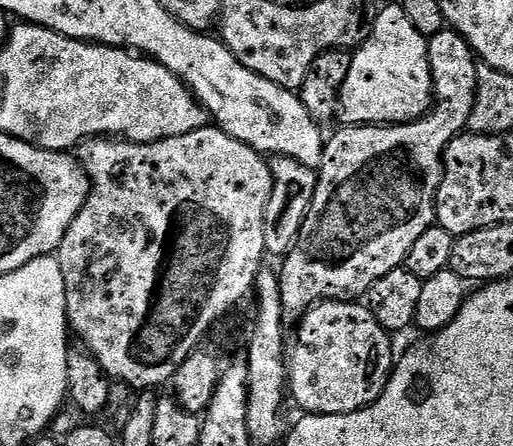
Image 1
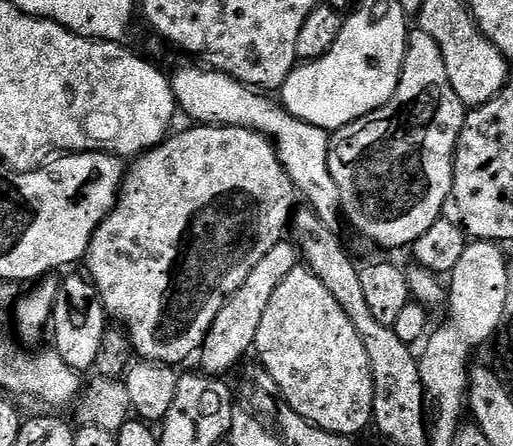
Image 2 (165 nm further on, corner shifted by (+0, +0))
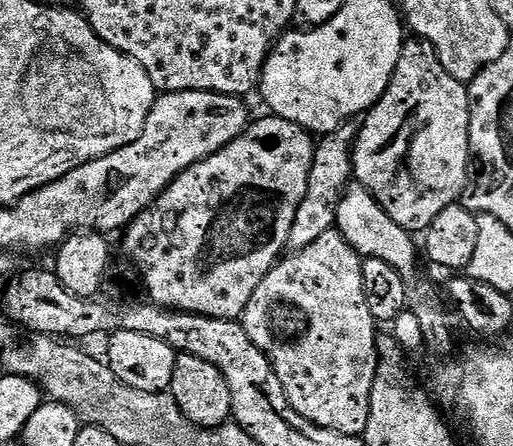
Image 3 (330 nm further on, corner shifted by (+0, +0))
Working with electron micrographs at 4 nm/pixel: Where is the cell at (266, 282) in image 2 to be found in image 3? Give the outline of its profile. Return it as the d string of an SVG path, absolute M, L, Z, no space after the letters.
M345 122L332 132L323 133L315 141L312 149L312 165L310 178L306 182L306 196L298 206L298 214L294 214L294 222L288 235L289 249L305 248L314 242L314 238L322 238L322 234L333 231L336 226L338 202L344 189L353 183L352 145L356 142L358 128L355 123Z

